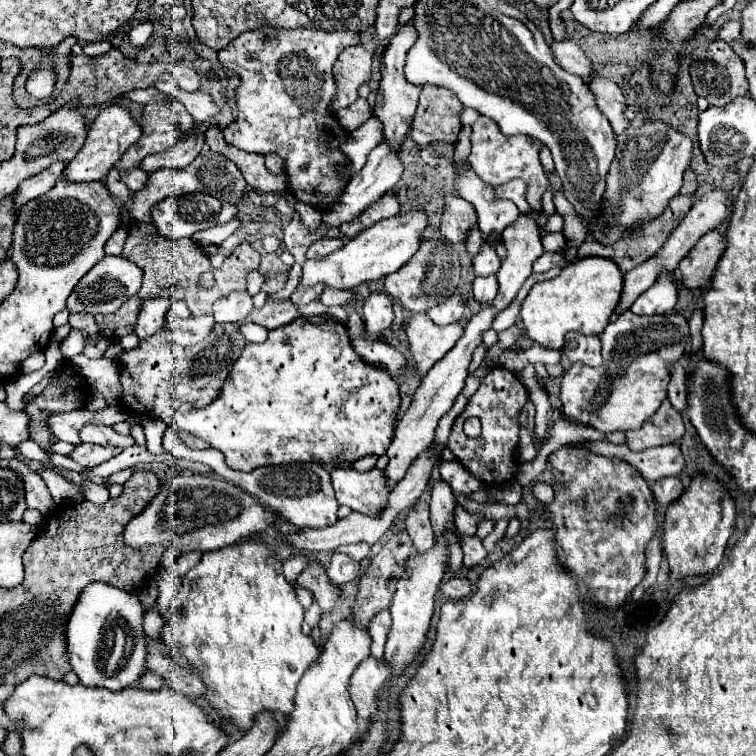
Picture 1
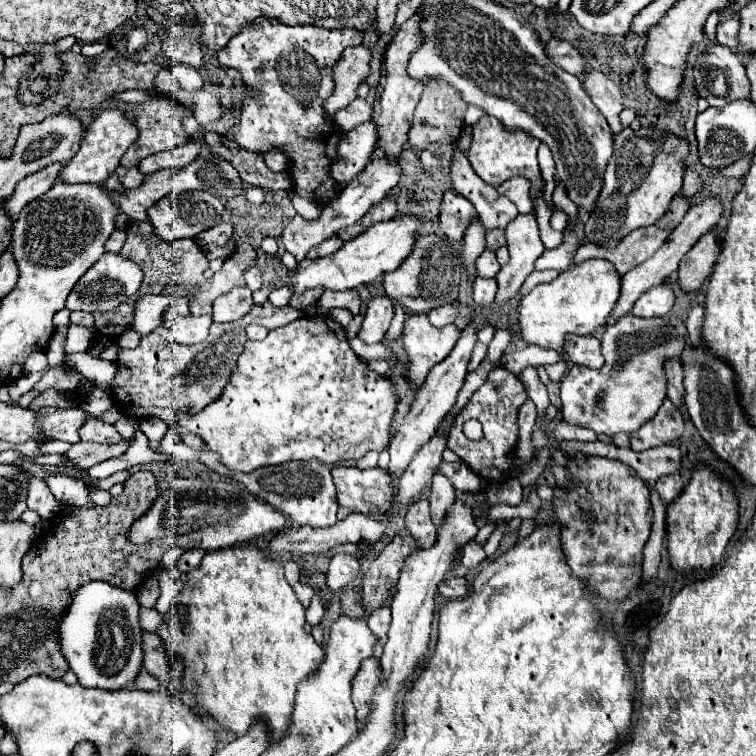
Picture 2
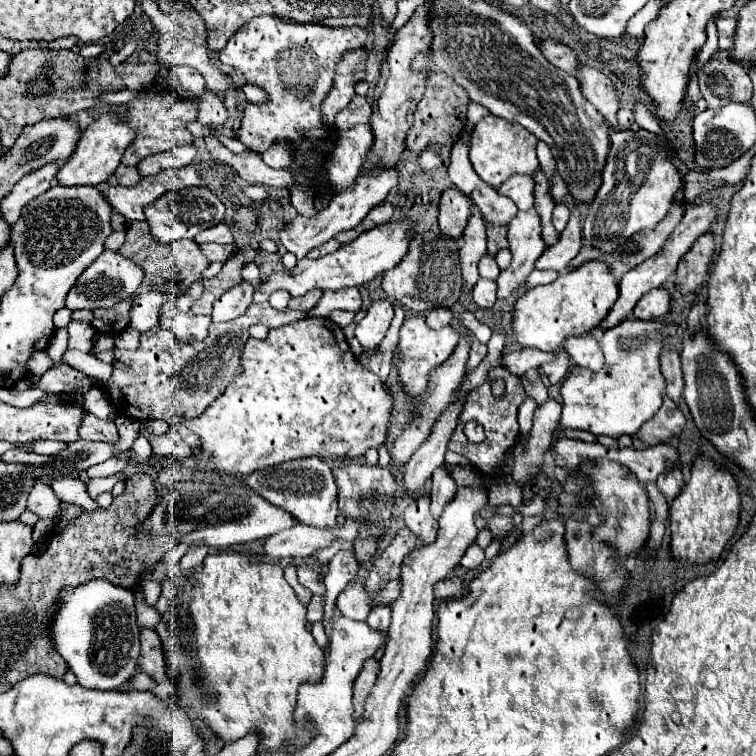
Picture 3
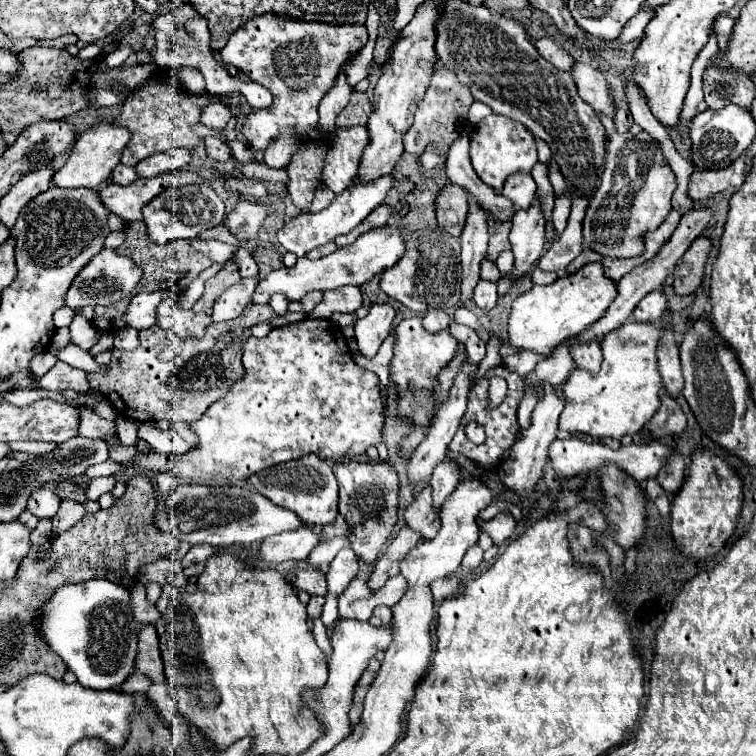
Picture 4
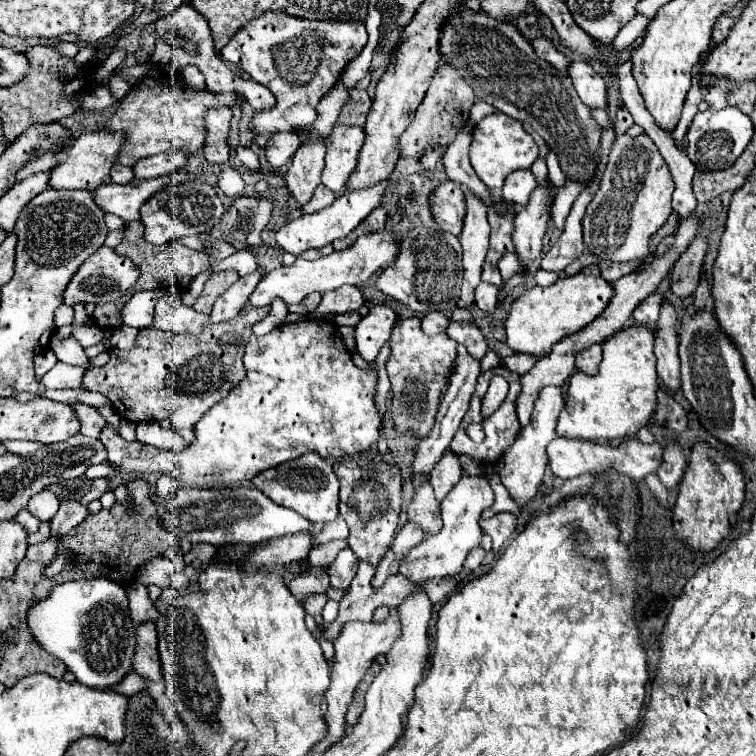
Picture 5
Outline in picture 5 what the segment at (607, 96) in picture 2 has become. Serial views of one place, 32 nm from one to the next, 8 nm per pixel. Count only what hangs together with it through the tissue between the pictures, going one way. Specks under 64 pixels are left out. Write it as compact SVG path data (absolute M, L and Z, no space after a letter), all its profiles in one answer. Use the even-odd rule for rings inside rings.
M572 60L570 66L568 66L568 78L572 80L576 94L580 96L580 100L588 108L602 108L604 110L604 102L606 102L604 86L606 86L606 80L604 80L604 76L600 76L592 68L590 62Z

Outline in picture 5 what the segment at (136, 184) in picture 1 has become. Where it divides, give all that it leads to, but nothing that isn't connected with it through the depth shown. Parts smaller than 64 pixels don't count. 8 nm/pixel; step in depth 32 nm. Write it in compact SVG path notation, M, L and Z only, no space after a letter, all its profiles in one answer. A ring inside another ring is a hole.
M114 164L110 168L110 180L114 184L126 184L126 182L132 182L134 180L134 174L132 174L132 168L128 166L120 166L120 164Z

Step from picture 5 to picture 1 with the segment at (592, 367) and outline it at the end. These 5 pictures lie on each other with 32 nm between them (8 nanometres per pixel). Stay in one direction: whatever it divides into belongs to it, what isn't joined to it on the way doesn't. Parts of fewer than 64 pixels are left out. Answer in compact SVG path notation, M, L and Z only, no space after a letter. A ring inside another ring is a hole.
M566 334L566 344L562 352L568 356L570 362L582 362L586 366L602 366L600 354L600 338L598 336L584 336L584 334Z

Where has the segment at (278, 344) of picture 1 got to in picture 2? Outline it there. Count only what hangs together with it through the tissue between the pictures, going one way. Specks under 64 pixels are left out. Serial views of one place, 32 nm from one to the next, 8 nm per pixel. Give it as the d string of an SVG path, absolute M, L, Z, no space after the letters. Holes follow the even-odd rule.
M306 316L306 318L300 318L300 320L292 322L292 324L282 326L282 328L270 330L270 334L262 342L248 340L246 346L244 346L244 352L238 358L236 374L232 374L232 380L224 388L224 394L216 402L212 402L210 406L206 406L200 414L194 414L194 416L180 414L180 424L184 428L188 428L190 432L196 432L204 440L204 446L208 450L218 452L220 454L220 462L222 462L224 468L228 468L232 472L244 472L244 474L248 474L248 472L254 472L256 468L276 466L276 464L284 464L284 462L290 462L290 460L318 458L324 464L334 464L334 462L340 462L340 460L360 460L368 450L380 452L390 442L390 420L392 420L394 410L396 410L394 384L388 378L380 378L376 372L368 370L360 362L360 358L352 352L348 340L346 340L344 328L338 322L334 322L330 316Z

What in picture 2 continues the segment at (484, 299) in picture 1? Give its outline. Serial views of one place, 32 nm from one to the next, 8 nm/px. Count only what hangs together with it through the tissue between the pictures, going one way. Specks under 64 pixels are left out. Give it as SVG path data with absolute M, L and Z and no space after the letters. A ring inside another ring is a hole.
M476 278L474 282L474 302L478 306L492 306L496 296L496 280L494 278Z

